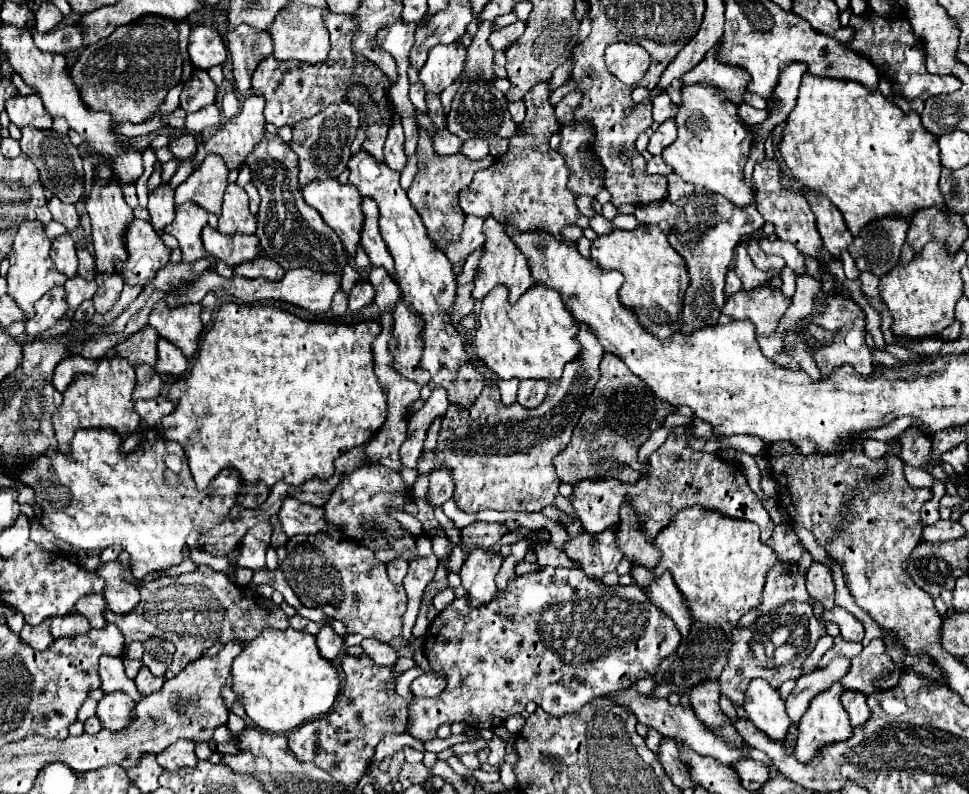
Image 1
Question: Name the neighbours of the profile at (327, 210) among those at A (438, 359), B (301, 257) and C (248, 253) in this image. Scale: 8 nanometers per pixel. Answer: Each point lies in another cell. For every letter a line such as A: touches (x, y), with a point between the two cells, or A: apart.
A: touches (356, 189)
B: touches (322, 218)
C: apart

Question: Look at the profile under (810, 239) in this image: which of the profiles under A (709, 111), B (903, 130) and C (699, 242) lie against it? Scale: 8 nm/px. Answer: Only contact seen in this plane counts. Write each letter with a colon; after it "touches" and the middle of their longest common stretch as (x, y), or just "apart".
A: touches (755, 191)
B: touches (782, 163)
C: touches (759, 213)

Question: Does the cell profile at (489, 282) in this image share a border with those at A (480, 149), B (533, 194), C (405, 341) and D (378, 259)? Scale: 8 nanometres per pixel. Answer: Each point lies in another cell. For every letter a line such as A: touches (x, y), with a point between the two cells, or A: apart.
A: apart
B: touches (496, 218)
C: apart
D: apart

